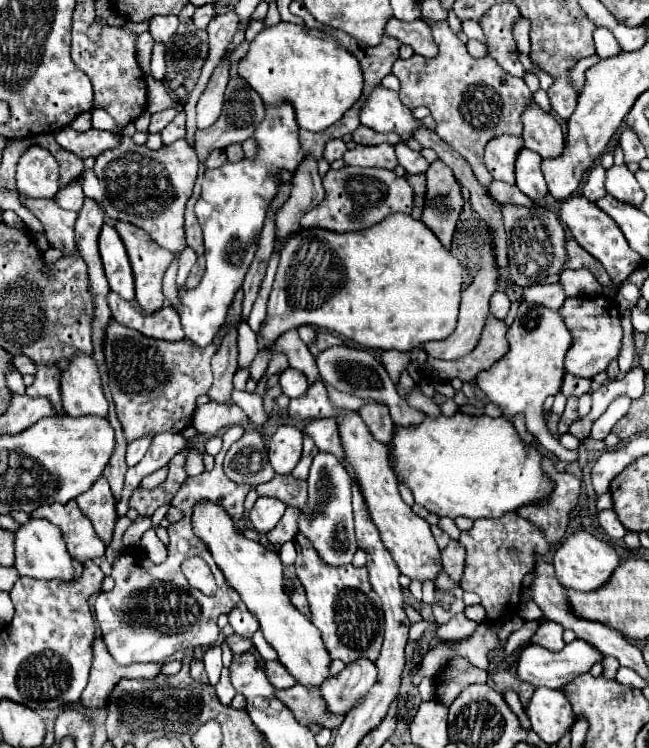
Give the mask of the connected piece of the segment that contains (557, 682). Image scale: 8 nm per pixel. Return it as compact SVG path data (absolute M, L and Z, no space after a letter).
M573 640L571 644L567 644L561 652L549 652L545 650L543 646L537 646L537 644L529 644L527 648L523 648L519 652L519 662L517 662L517 674L531 682L533 686L547 686L547 688L553 688L553 690L561 690L561 686L573 682L577 676L581 674L587 674L591 670L593 664L597 662L603 662L603 654L591 646L589 642L583 642L583 640Z

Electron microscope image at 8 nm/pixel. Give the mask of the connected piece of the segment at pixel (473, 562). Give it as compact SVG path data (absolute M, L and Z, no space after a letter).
M507 514L499 520L477 520L469 532L461 532L459 542L467 550L467 566L461 580L461 588L481 596L481 604L487 610L489 622L499 622L511 614L501 614L519 606L519 592L525 574L535 566L537 556L543 556L551 550L543 534L535 530L527 520L517 514Z

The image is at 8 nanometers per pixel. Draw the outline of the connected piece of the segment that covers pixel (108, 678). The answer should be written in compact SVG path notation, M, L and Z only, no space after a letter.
M101 638L95 640L93 644L93 666L91 666L91 676L89 676L89 684L83 690L83 706L89 710L97 710L105 704L107 694L113 690L113 686L121 680L127 678L127 672L123 666L119 666L107 646L103 644Z

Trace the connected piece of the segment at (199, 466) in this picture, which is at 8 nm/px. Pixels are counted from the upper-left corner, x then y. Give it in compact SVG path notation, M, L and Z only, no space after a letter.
M189 452L185 460L185 472L187 476L199 476L203 472L203 454L201 452Z

